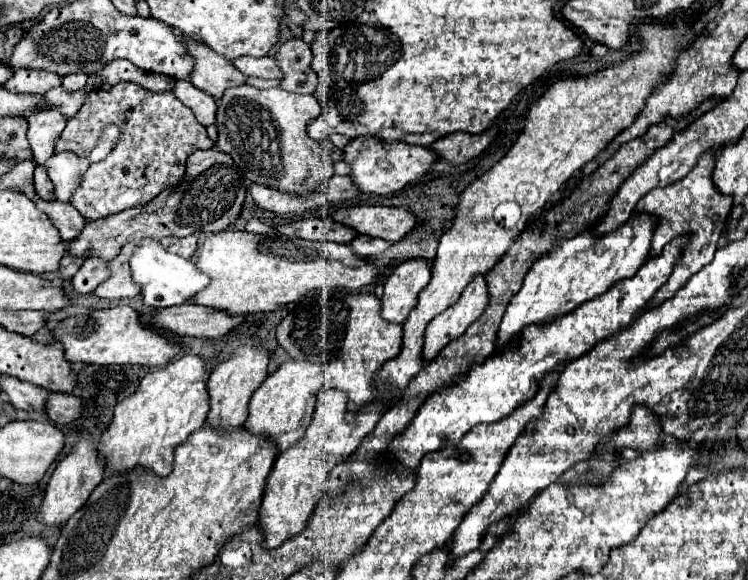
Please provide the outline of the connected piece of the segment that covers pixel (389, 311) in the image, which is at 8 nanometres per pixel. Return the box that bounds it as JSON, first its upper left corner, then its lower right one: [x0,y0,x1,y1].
[380,260,430,324]

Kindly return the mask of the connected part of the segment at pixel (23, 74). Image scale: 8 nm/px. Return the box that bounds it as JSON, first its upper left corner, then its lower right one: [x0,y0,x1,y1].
[4,68,62,94]

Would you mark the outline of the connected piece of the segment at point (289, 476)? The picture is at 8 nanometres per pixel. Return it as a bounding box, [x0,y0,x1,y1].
[258,388,382,548]

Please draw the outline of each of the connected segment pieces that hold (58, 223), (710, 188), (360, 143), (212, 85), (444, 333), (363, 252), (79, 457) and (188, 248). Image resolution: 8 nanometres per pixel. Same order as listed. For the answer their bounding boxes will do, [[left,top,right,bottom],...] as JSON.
[[32,194,86,240],[634,152,732,306],[344,136,438,194],[190,44,246,100],[426,276,488,364],[350,236,390,256],[38,436,104,526],[170,234,198,258]]

